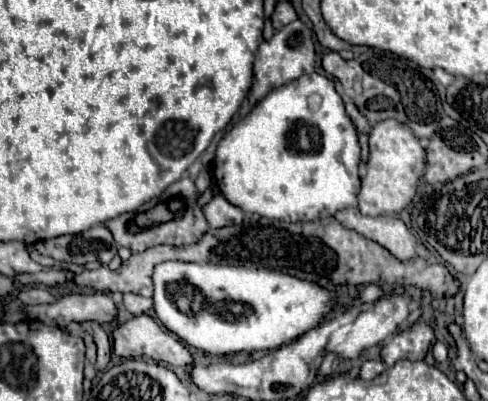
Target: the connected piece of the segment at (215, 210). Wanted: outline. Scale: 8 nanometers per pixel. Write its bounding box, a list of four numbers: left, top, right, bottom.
[202,194,244,228]

